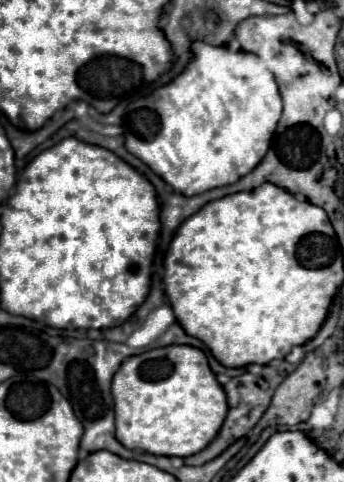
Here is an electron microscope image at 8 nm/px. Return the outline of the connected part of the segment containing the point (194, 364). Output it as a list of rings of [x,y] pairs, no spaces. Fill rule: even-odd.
[[[189,345],[159,347],[125,359],[113,377],[111,393],[119,443],[163,457],[189,457],[203,451],[227,415],[223,387],[209,369],[205,353]]]

